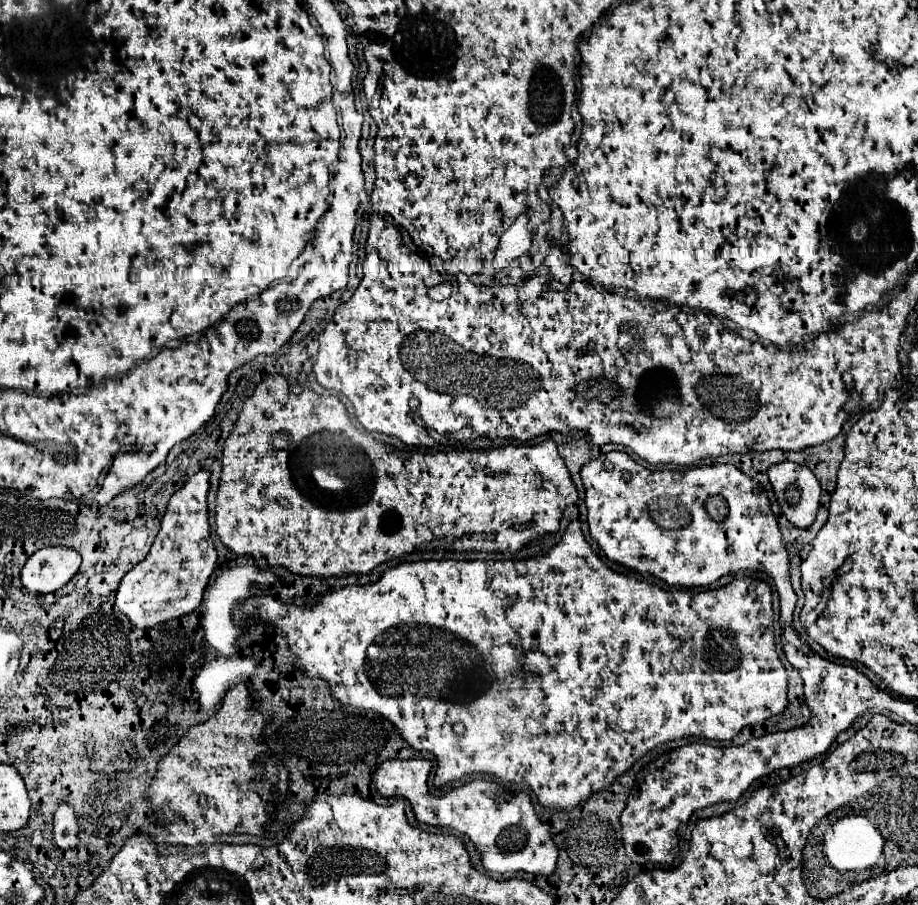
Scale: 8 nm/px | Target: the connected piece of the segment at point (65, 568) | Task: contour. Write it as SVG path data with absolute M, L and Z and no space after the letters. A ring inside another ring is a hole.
M70 547L38 549L22 569L22 583L32 593L52 593L64 587L78 571L82 557Z

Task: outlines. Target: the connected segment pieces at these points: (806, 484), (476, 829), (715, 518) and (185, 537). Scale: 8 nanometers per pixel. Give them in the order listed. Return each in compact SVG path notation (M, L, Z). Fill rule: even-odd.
M782 461L768 469L782 515L800 529L814 523L820 499L820 483L806 465Z
M428 759L384 761L374 771L372 783L382 797L408 799L420 823L454 829L474 841L476 849L482 853L484 869L490 873L504 875L512 871L524 871L534 875L550 875L556 869L558 847L552 841L550 825L536 815L528 793L504 793L494 781L474 779L450 789L448 795L434 795L428 789L430 769L432 761Z
M610 451L608 455L602 455L594 461L590 461L588 465L582 467L580 471L584 487L586 487L586 507L588 507L588 525L590 525L590 535L598 541L598 545L602 547L602 551L606 553L606 557L614 563L626 565L632 571L640 573L640 575L654 575L662 581L666 581L668 585L680 585L680 587L706 587L714 581L718 581L720 577L728 575L728 573L738 573L738 571L766 571L774 585L778 587L778 595L780 595L780 623L786 627L786 623L792 623L792 613L796 607L796 593L792 591L790 585L790 577L788 577L788 553L786 547L782 543L782 535L780 535L780 527L778 521L774 517L774 513L770 511L770 501L766 497L766 491L748 475L744 475L738 467L734 465L726 465L726 463L716 463L716 465L702 465L702 467L694 467L686 473L682 473L680 479L674 479L672 471L650 471L646 467L642 467L640 463L636 463L634 459L630 459L630 455L626 455L624 451ZM604 461L612 463L612 471L606 471Z
M198 471L170 497L150 553L120 581L116 605L136 627L156 627L170 619L178 619L192 613L202 601L202 593L216 567L216 549L210 539L206 509L208 477L206 471Z

